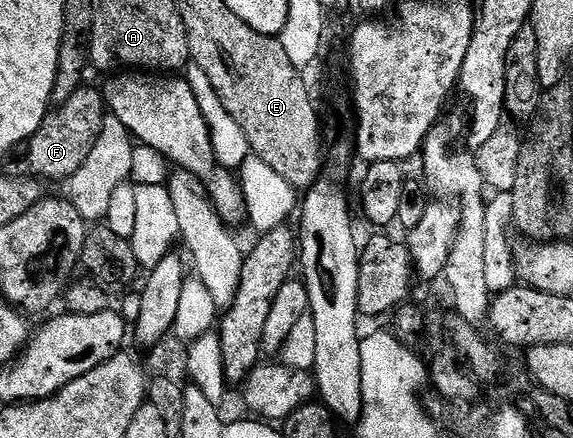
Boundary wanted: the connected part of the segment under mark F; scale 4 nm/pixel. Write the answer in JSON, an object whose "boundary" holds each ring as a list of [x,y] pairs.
{"boundary":[[[98,86],[89,87],[73,93],[67,103],[48,110],[37,133],[31,136],[29,148],[31,147],[32,176],[43,181],[48,181],[47,179],[66,181],[69,177],[73,177],[73,173],[77,173],[77,169],[81,169],[81,165],[85,165],[85,157],[89,157],[101,133],[105,114],[102,90]]]}

